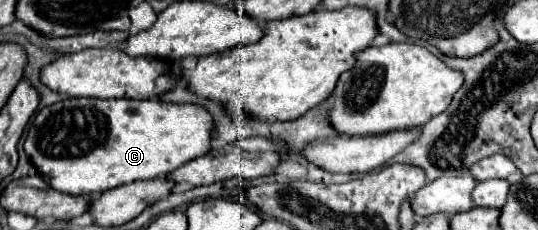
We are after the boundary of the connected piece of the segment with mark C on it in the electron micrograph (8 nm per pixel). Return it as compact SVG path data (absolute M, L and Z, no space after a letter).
M69 97L33 115L25 153L57 191L93 195L139 179L167 177L183 163L207 155L213 131L211 113L195 103Z

